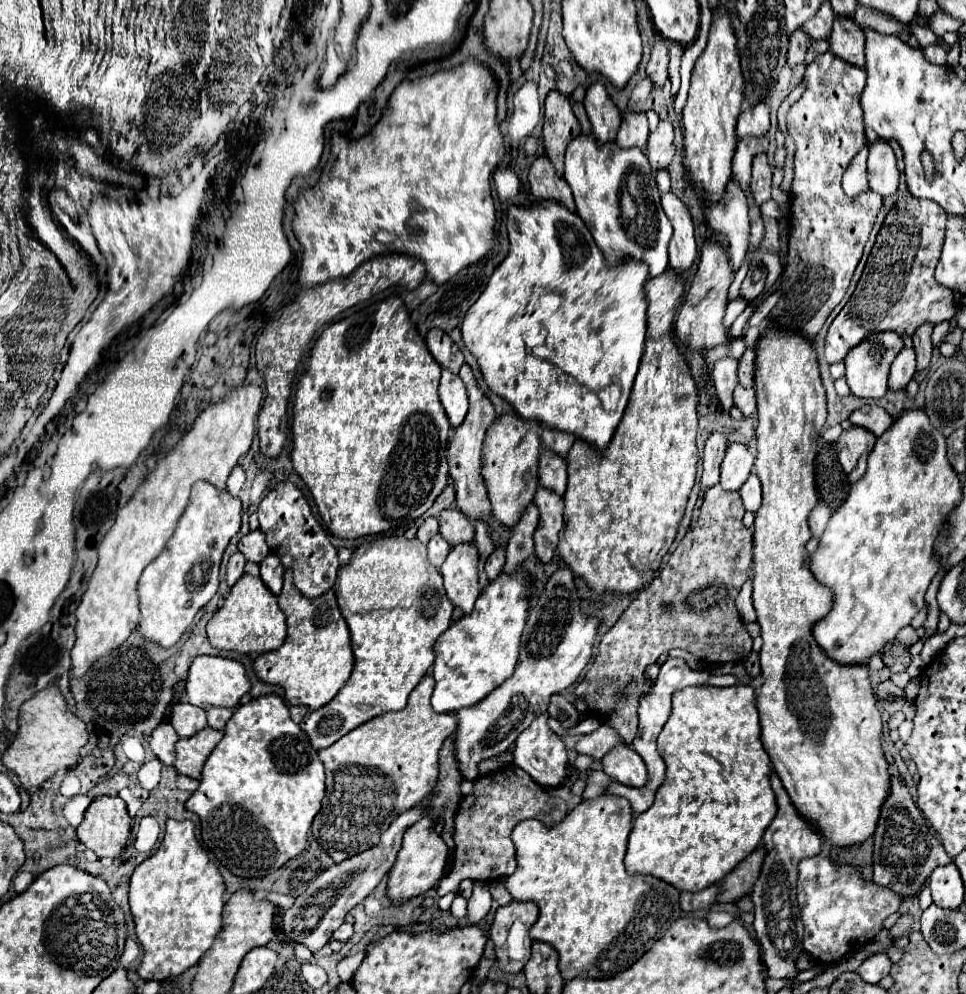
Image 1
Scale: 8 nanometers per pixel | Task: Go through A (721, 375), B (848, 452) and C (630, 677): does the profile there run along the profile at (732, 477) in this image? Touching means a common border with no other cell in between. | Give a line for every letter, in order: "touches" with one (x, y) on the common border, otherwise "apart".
A: apart
B: apart
C: touches (726, 489)

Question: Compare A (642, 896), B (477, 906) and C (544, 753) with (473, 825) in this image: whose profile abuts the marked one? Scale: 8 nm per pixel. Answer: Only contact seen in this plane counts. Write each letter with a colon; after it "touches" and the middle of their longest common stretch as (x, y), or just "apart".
A: touches (517, 824)
B: touches (482, 880)
C: touches (531, 777)

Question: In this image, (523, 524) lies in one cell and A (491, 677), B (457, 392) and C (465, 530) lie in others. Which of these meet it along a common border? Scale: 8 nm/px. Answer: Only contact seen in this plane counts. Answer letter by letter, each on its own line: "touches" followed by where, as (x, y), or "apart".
A: touches (514, 569)
B: apart
C: apart

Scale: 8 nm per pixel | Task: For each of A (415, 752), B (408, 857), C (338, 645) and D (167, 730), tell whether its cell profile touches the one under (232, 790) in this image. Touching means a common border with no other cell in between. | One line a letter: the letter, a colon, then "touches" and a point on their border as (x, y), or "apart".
A: touches (324, 793)
B: apart
C: touches (285, 700)
D: apart

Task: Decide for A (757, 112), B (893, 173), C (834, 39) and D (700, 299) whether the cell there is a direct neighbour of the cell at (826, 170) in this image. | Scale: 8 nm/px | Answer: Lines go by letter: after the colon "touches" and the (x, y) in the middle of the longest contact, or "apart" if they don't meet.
A: apart
B: touches (876, 192)
C: touches (845, 60)
D: apart

